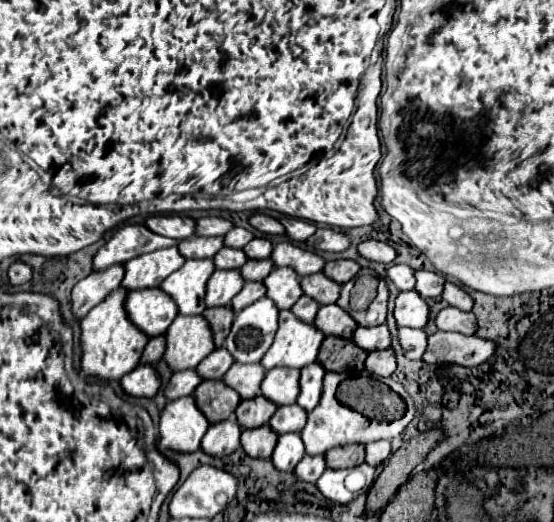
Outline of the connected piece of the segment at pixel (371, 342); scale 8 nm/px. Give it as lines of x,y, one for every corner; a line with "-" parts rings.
386,324
376,326
376,328
356,328
352,342
366,352
386,350
386,348
390,348
390,334
388,334

